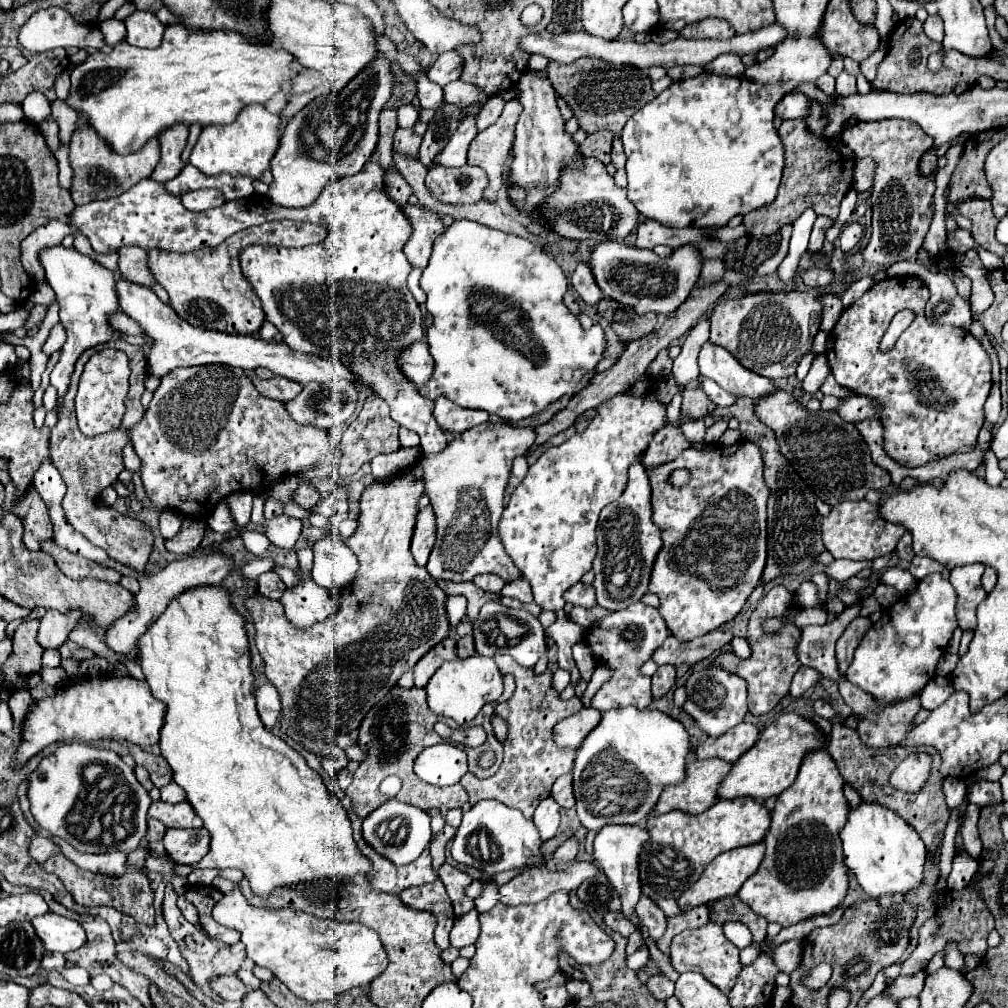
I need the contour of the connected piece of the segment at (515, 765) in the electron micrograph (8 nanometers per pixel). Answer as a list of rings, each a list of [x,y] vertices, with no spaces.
[[[493,655],[501,673],[511,673],[515,677],[515,693],[511,699],[497,703],[495,717],[507,721],[507,739],[503,741],[503,763],[493,777],[479,779],[473,773],[465,773],[459,781],[469,797],[468,802],[475,805],[481,799],[495,799],[507,807],[517,807],[527,819],[533,819],[533,813],[543,797],[551,793],[551,785],[563,773],[569,773],[575,763],[573,749],[559,749],[553,739],[551,731],[557,721],[575,715],[583,709],[579,697],[563,701],[559,693],[551,687],[551,673],[545,671],[543,675],[535,675],[533,669],[525,669],[509,655]]]

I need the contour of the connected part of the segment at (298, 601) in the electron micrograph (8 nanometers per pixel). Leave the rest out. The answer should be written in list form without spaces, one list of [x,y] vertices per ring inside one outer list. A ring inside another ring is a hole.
[[[310,548],[297,550],[297,557],[303,572],[303,585],[287,589],[281,597],[287,619],[295,627],[309,627],[317,621],[327,619],[338,606],[336,595],[332,595],[313,579],[313,552]]]

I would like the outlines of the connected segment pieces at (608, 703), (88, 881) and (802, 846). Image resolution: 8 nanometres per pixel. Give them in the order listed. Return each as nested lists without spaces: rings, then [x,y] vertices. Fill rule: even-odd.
[[[641,601],[631,603],[631,607],[617,611],[603,621],[595,623],[585,633],[585,643],[593,649],[597,661],[607,663],[615,669],[609,683],[605,683],[593,697],[591,705],[599,711],[609,711],[611,707],[627,707],[635,705],[639,709],[647,707],[653,699],[651,695],[651,679],[639,675],[639,667],[651,657],[651,653],[665,641],[669,629],[655,607],[647,607]]]
[[[55,855],[51,859],[47,859],[41,865],[47,873],[55,873],[63,885],[67,887],[67,891],[73,895],[75,903],[79,905],[89,905],[89,907],[99,907],[99,905],[107,905],[113,907],[125,915],[131,915],[137,923],[143,925],[155,925],[155,911],[153,911],[153,889],[151,889],[151,881],[147,879],[147,871],[143,867],[133,867],[127,869],[121,877],[107,877],[107,875],[93,875],[87,873],[83,869],[79,869],[73,861],[69,861],[65,855]]]
[[[825,749],[809,753],[801,763],[801,771],[795,783],[777,797],[771,815],[771,827],[765,837],[767,851],[761,867],[741,885],[741,891],[737,891],[735,895],[755,915],[765,917],[767,921],[775,921],[781,927],[789,927],[809,917],[835,911],[849,891],[849,871],[847,865],[843,863],[843,843],[839,839],[839,827],[847,823],[847,811],[849,803],[843,793],[843,777],[835,761]]]

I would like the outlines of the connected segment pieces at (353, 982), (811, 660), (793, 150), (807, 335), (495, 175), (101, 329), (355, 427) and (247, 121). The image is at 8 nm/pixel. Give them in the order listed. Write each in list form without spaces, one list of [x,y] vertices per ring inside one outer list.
[[[237,887],[213,907],[213,919],[225,927],[237,929],[241,933],[241,941],[247,947],[247,957],[253,963],[267,967],[281,983],[287,985],[289,991],[293,991],[297,997],[305,1001],[333,999],[335,995],[341,995],[351,987],[367,985],[387,967],[387,951],[383,951],[379,935],[375,935],[375,931],[371,931],[369,927],[357,922],[339,922],[335,919],[313,917],[293,909],[285,911],[257,909],[247,903],[247,899],[241,895]]]
[[[861,601],[845,607],[833,621],[825,625],[809,625],[803,627],[803,637],[799,641],[799,661],[801,665],[817,669],[823,677],[831,679],[839,685],[847,677],[839,671],[835,659],[835,643],[843,635],[845,627],[855,619],[861,611]]]
[[[801,119],[783,121],[779,127],[779,137],[785,149],[785,167],[777,197],[767,207],[749,211],[743,217],[747,233],[757,239],[773,235],[783,223],[793,223],[807,207],[813,207],[817,215],[827,215],[835,219],[839,215],[839,203],[853,183],[855,157],[843,141],[835,143],[833,139],[827,141],[811,135]]]
[[[809,291],[809,293],[759,293],[759,295],[749,295],[743,299],[721,301],[711,313],[711,343],[725,347],[743,367],[747,367],[763,377],[769,377],[769,379],[789,377],[795,373],[801,357],[811,349],[813,337],[819,331],[821,303],[817,297],[819,297],[817,291]]]
[[[517,99],[507,101],[499,119],[485,131],[477,133],[477,137],[471,141],[467,163],[477,165],[487,173],[489,185],[483,193],[487,199],[497,199],[497,193],[503,189],[503,173],[509,161],[513,129],[519,119],[519,113],[521,103]]]
[[[55,245],[55,247],[43,249],[39,253],[39,259],[43,263],[47,281],[53,287],[53,291],[55,291],[59,303],[61,303],[59,317],[61,317],[61,323],[67,331],[63,355],[61,355],[59,363],[55,365],[53,373],[51,373],[51,385],[57,387],[59,399],[61,399],[67,391],[71,369],[85,349],[95,347],[99,343],[107,343],[109,339],[113,339],[113,341],[123,339],[123,333],[115,331],[109,323],[109,315],[117,313],[121,307],[119,307],[119,295],[117,295],[117,289],[115,289],[113,271],[95,263],[89,255],[81,255],[73,247],[67,249],[63,245]]]
[[[369,395],[365,399],[365,405],[361,409],[361,413],[357,415],[357,419],[349,425],[347,433],[347,453],[341,457],[339,461],[339,477],[351,477],[353,473],[357,473],[361,469],[363,463],[371,461],[375,455],[379,453],[391,453],[399,449],[399,439],[397,439],[397,429],[399,423],[395,423],[389,417],[389,407],[385,403],[385,399],[377,397],[377,395]]]
[[[249,105],[245,107],[239,117],[223,127],[203,127],[197,145],[191,151],[191,165],[195,165],[205,175],[247,175],[259,179],[279,147],[279,129],[281,117],[267,111],[265,105]]]

